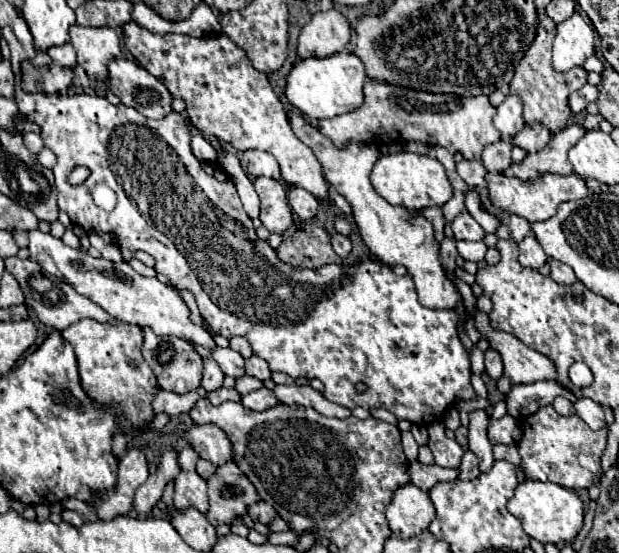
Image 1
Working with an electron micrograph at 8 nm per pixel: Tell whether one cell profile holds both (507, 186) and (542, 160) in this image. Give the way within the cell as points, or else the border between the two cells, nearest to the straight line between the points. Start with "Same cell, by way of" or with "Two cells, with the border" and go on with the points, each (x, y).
Two cells, with the border (502, 173), (507, 177), (518, 177), (519, 179), (527, 180), (534, 179), (536, 176), (544, 175), (548, 172), (564, 176), (572, 175), (574, 172)

